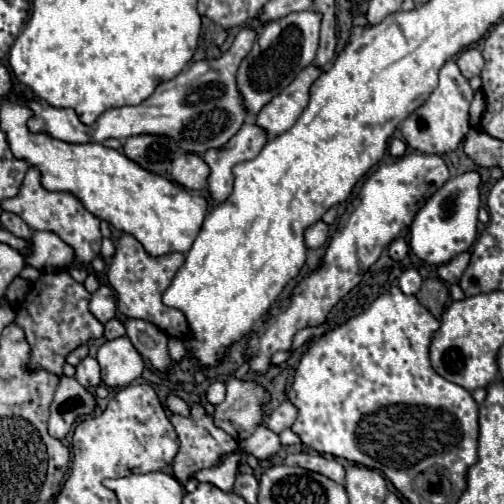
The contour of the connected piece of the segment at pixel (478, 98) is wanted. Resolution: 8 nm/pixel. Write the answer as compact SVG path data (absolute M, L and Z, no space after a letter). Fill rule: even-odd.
M478 89L478 91L474 93L472 105L470 105L470 125L476 125L476 121L480 121L480 117L482 117L482 113L484 113L484 109L486 109L486 101L484 101L482 91Z

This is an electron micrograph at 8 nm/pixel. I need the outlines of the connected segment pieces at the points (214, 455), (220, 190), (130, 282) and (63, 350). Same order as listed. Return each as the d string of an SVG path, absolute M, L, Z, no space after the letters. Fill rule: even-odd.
M194 403L190 407L190 415L188 417L172 415L170 423L174 425L174 429L176 429L178 437L180 437L180 451L174 457L174 461L172 461L172 471L174 471L174 477L178 481L188 481L200 469L214 467L224 453L230 453L230 451L234 451L238 447L238 443L236 443L234 437L230 437L226 431L222 431L220 427L214 425L212 415L208 415L206 409L200 403Z
M244 123L240 131L226 145L218 149L208 149L204 153L204 161L210 167L208 187L210 187L210 195L216 201L224 201L224 197L232 193L234 165L256 157L256 153L260 153L266 141L268 141L268 133L262 127L258 127L256 123Z
M122 235L116 243L116 253L114 253L110 267L108 267L108 281L110 281L112 289L116 291L118 309L126 317L144 319L144 321L154 323L170 337L180 337L180 339L188 337L188 325L186 325L184 313L178 309L166 307L162 303L164 291L170 287L170 283L172 283L176 271L182 267L182 263L184 263L182 253L168 253L162 257L150 257L144 251L144 247L140 245L140 241L136 241L132 235Z
M42 273L40 279L34 281L32 291L18 307L14 321L24 329L26 341L30 345L30 359L26 363L28 371L44 369L60 377L68 353L88 343L90 339L103 336L104 325L96 321L96 317L92 317L92 313L88 311L88 299L90 293L82 283L74 281L70 273Z

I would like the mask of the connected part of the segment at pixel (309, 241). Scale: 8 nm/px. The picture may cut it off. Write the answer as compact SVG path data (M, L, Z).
M316 221L306 229L306 245L310 249L318 249L328 239L328 225L324 221Z

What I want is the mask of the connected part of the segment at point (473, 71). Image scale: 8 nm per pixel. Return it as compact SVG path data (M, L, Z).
M470 47L470 49L464 49L464 51L456 57L456 63L458 63L462 75L464 75L466 79L472 79L472 77L476 77L476 75L482 71L482 67L484 67L484 57L482 57L482 53L480 53L478 49Z

